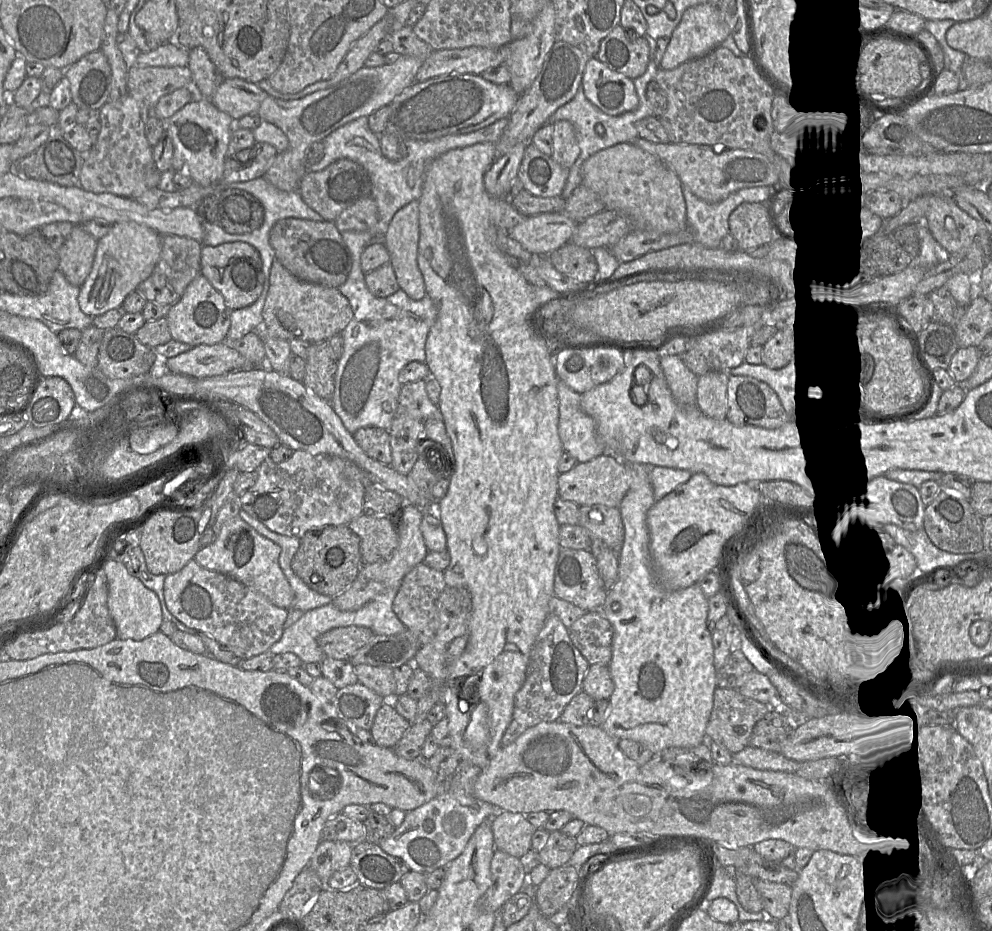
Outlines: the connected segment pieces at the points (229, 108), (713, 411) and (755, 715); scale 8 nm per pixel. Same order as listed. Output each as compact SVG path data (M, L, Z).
M225 78L209 100L237 121L246 115L257 115L266 97L267 93L255 83L240 78Z
M709 371L698 377L697 406L707 417L726 419L729 372Z
M717 687L714 691L713 709L706 727L706 739L715 741L732 754L736 754L749 745L754 726L771 708L771 705L747 697L736 689Z

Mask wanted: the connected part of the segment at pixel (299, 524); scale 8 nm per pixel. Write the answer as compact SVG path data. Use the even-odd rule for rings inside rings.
M295 450L289 459L280 463L266 458L257 472L255 484L236 498L244 511L281 535L301 539L312 528L348 525L365 513L364 475L361 468L350 461Z

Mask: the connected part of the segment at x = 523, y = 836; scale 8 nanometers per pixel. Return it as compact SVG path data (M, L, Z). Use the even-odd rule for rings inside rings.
M502 811L492 818L491 826L497 850L520 858L532 848L536 828L524 814Z

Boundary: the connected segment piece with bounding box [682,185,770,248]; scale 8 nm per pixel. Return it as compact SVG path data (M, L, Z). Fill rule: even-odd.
M682 185L687 209L687 224L692 241L709 248L718 248L729 233L729 216L741 203L764 203L770 186L740 189L718 203L708 203Z

